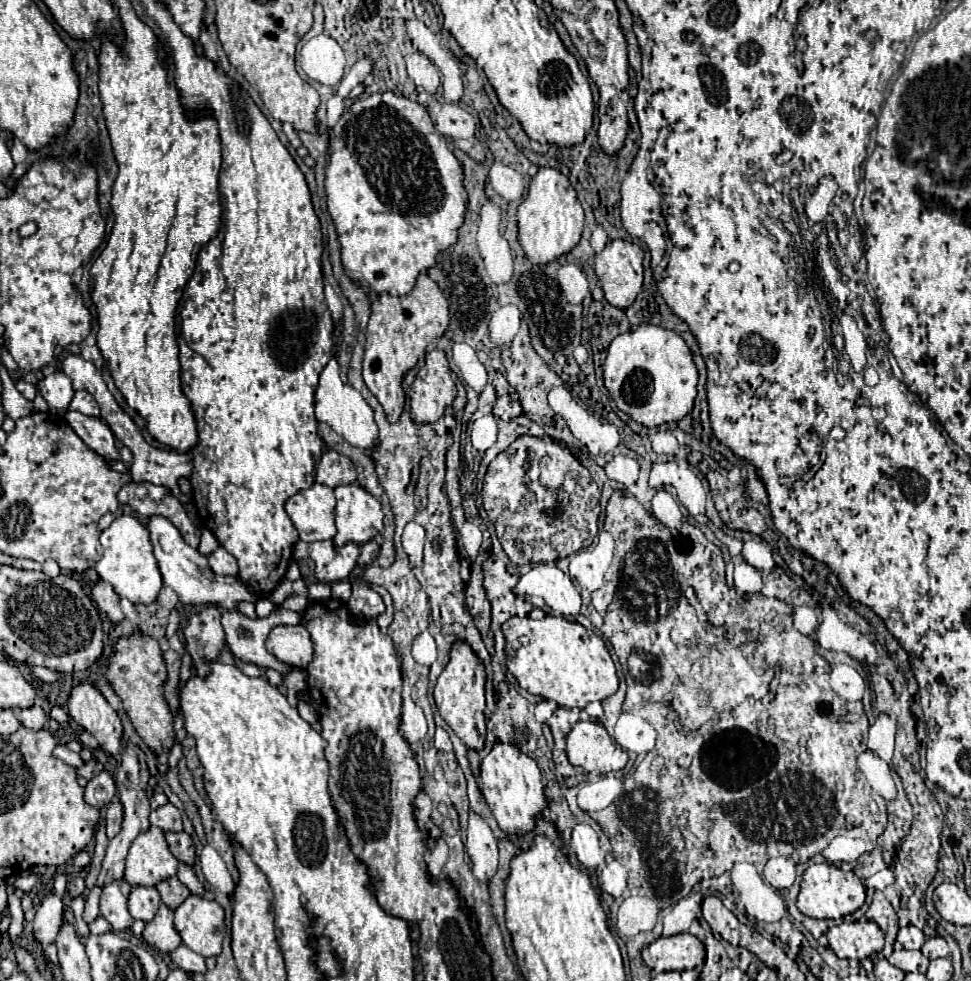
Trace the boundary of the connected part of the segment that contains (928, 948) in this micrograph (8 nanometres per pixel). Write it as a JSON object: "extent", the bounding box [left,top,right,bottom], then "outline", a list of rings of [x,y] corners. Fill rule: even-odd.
{"extent":[921,936,949,958],"outline":[[[935,936],[935,938],[929,938],[925,944],[923,944],[923,948],[921,948],[921,952],[927,956],[927,958],[945,958],[945,956],[949,956],[949,946],[947,946],[947,942],[941,938],[941,936]]]}

